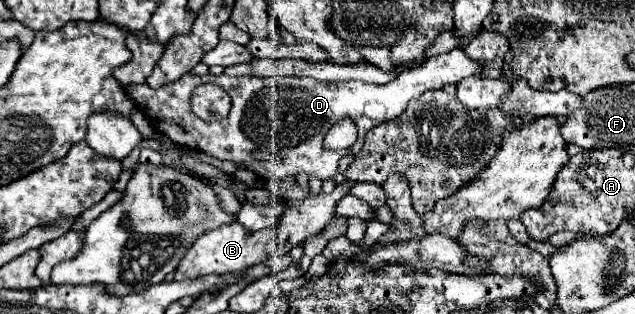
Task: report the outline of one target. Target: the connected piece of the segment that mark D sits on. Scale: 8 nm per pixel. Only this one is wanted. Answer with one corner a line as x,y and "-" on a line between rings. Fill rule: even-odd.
460,47
452,49
450,53
442,53
440,57
430,57
422,65
398,73
390,83
374,85
364,81
316,81
312,77
276,77
276,83
280,87
280,107
270,107
264,103
266,99
254,99
254,97
266,97
260,95
260,83
262,79
254,77
228,77
228,75
184,75
178,81
164,85
160,89
148,89
148,85
136,85
128,89
128,95
134,99
134,103
150,117
152,127
168,135
172,141
176,141
182,147
198,149
208,155
214,155
216,159
234,161
250,171
254,171
260,179
284,179
290,175
306,173
316,175
320,179
332,179
338,173
338,159
342,155
356,155
364,145
364,135
400,113
404,113
410,99
420,97
420,93
428,89
442,89
446,83
458,83
464,77
480,73
480,65
476,61
470,61
-
212,83
222,87
230,99
232,109
228,117
220,121
202,121
192,111
192,91
198,85
-
280,109
280,115
252,115
254,111
272,111
-
342,119
352,119
358,127
358,139
352,147
340,151
340,149
328,149
324,147
324,135
-
254,149
278,155
278,163
266,163
266,161
254,161
250,153

